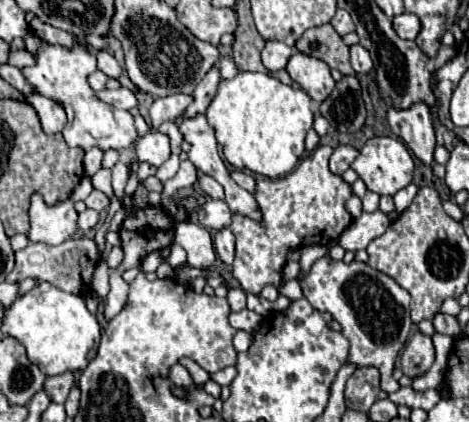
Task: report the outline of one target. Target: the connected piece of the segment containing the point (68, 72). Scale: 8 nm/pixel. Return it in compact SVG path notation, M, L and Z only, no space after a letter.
M109 33L105 38L95 35L83 35L73 49L65 49L61 45L45 45L45 49L37 55L37 63L33 67L21 69L27 81L35 87L37 93L59 101L67 113L67 127L63 129L63 137L69 147L81 147L83 151L91 147L107 149L125 149L137 141L137 131L133 125L133 117L129 111L117 111L115 107L93 97L93 89L87 83L87 77L97 69L95 57L87 53L85 45L93 45L97 50L107 50L110 43L115 41Z

